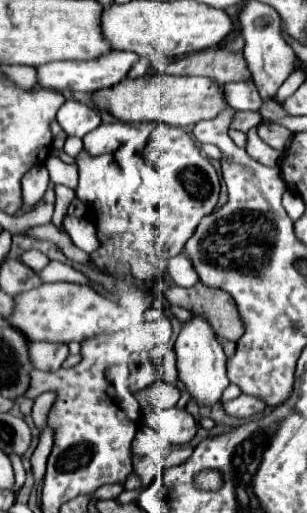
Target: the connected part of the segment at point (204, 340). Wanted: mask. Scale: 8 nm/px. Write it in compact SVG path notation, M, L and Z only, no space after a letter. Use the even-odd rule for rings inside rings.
M194 314L194 318L184 324L184 330L180 332L174 350L178 356L178 362L176 362L178 378L184 382L188 394L196 400L196 404L210 408L216 402L220 402L224 388L230 384L226 378L226 370L224 370L226 354L222 346L216 342L212 328L198 314Z

